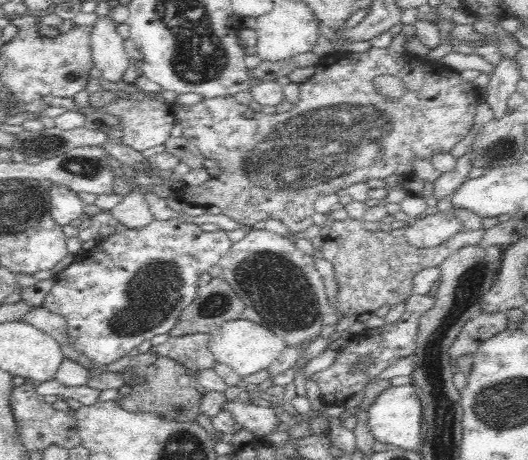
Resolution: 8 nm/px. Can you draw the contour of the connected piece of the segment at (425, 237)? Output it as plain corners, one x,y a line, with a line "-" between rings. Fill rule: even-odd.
438,212
435,215
426,215
410,221
404,232
407,242
419,249
433,248
449,240
455,232
464,229
453,213
446,215

